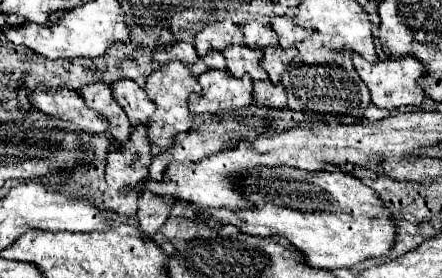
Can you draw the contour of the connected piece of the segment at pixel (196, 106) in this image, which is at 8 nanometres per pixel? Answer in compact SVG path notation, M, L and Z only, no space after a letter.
M209 70L197 76L201 94L189 98L189 110L193 114L219 116L237 108L247 108L253 100L251 76L235 78L227 70Z

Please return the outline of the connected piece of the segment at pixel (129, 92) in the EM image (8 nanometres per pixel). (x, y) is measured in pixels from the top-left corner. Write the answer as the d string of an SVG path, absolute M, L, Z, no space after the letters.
M117 80L111 84L113 96L117 104L125 110L131 124L145 124L147 118L155 112L153 100L147 96L147 92L133 80Z

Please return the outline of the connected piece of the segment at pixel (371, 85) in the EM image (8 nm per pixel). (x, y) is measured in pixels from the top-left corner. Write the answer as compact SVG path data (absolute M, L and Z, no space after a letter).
M351 54L353 56L353 64L357 74L361 76L361 80L365 82L365 86L371 92L371 102L379 108L385 110L407 110L411 106L417 106L423 102L425 94L423 90L417 86L417 78L425 76L425 68L423 64L419 64L417 58L413 56L403 56L399 60L379 60L379 62L367 62L363 60L359 54Z

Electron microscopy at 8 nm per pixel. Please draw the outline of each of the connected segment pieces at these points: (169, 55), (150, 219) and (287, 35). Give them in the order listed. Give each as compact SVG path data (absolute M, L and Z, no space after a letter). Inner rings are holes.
M175 42L171 46L165 46L165 48L153 52L153 60L161 66L169 60L181 60L181 62L187 62L187 64L195 64L197 58L199 56L197 56L193 44L187 44L187 42Z
M145 192L145 196L139 198L137 220L147 238L153 238L153 234L165 224L167 216L171 212L173 200L169 200L169 196L163 196L163 198L155 198L155 194L147 196L147 192ZM163 198L167 198L167 200L163 200Z
M277 16L273 22L271 22L271 28L277 32L279 36L279 44L283 48L291 48L295 46L297 40L305 38L305 28L297 26L293 20L287 20L283 16Z

